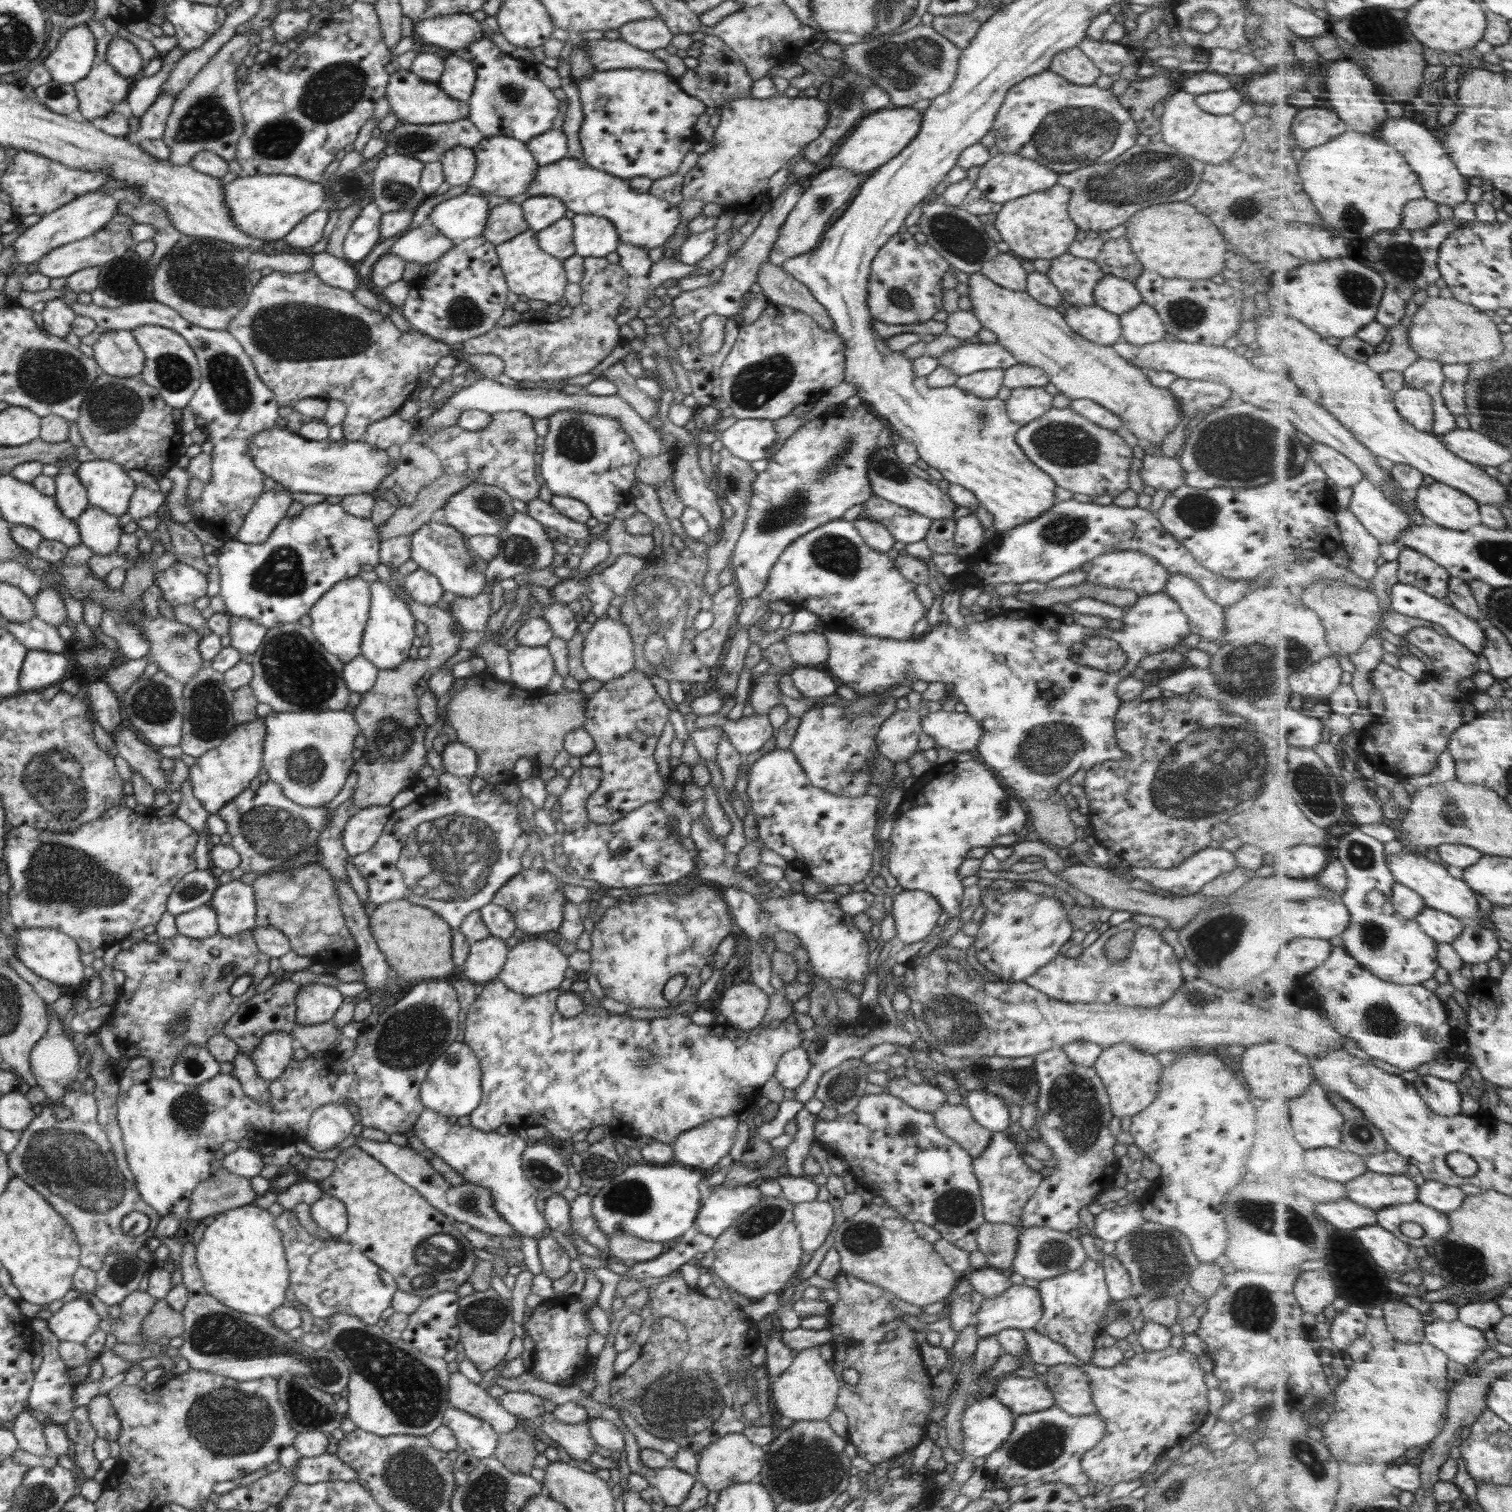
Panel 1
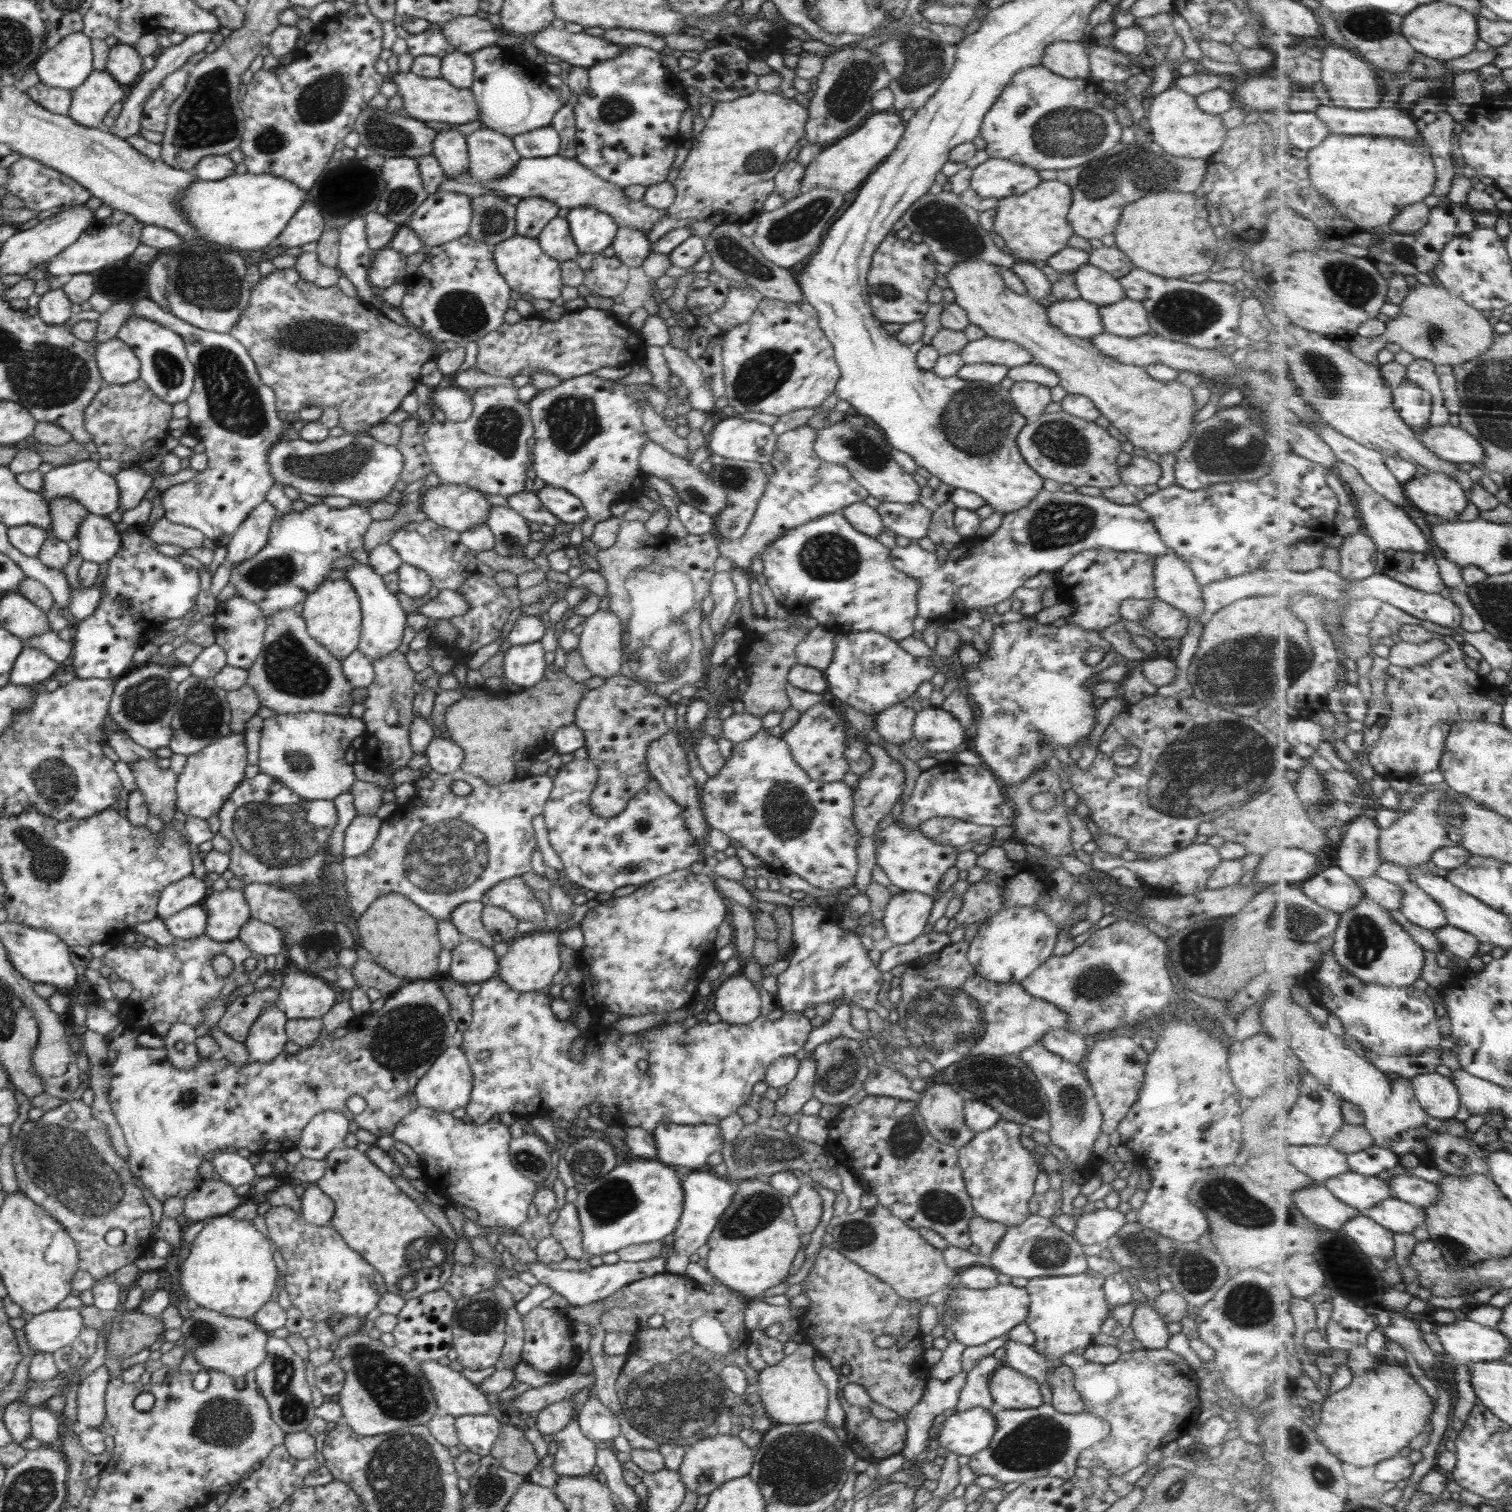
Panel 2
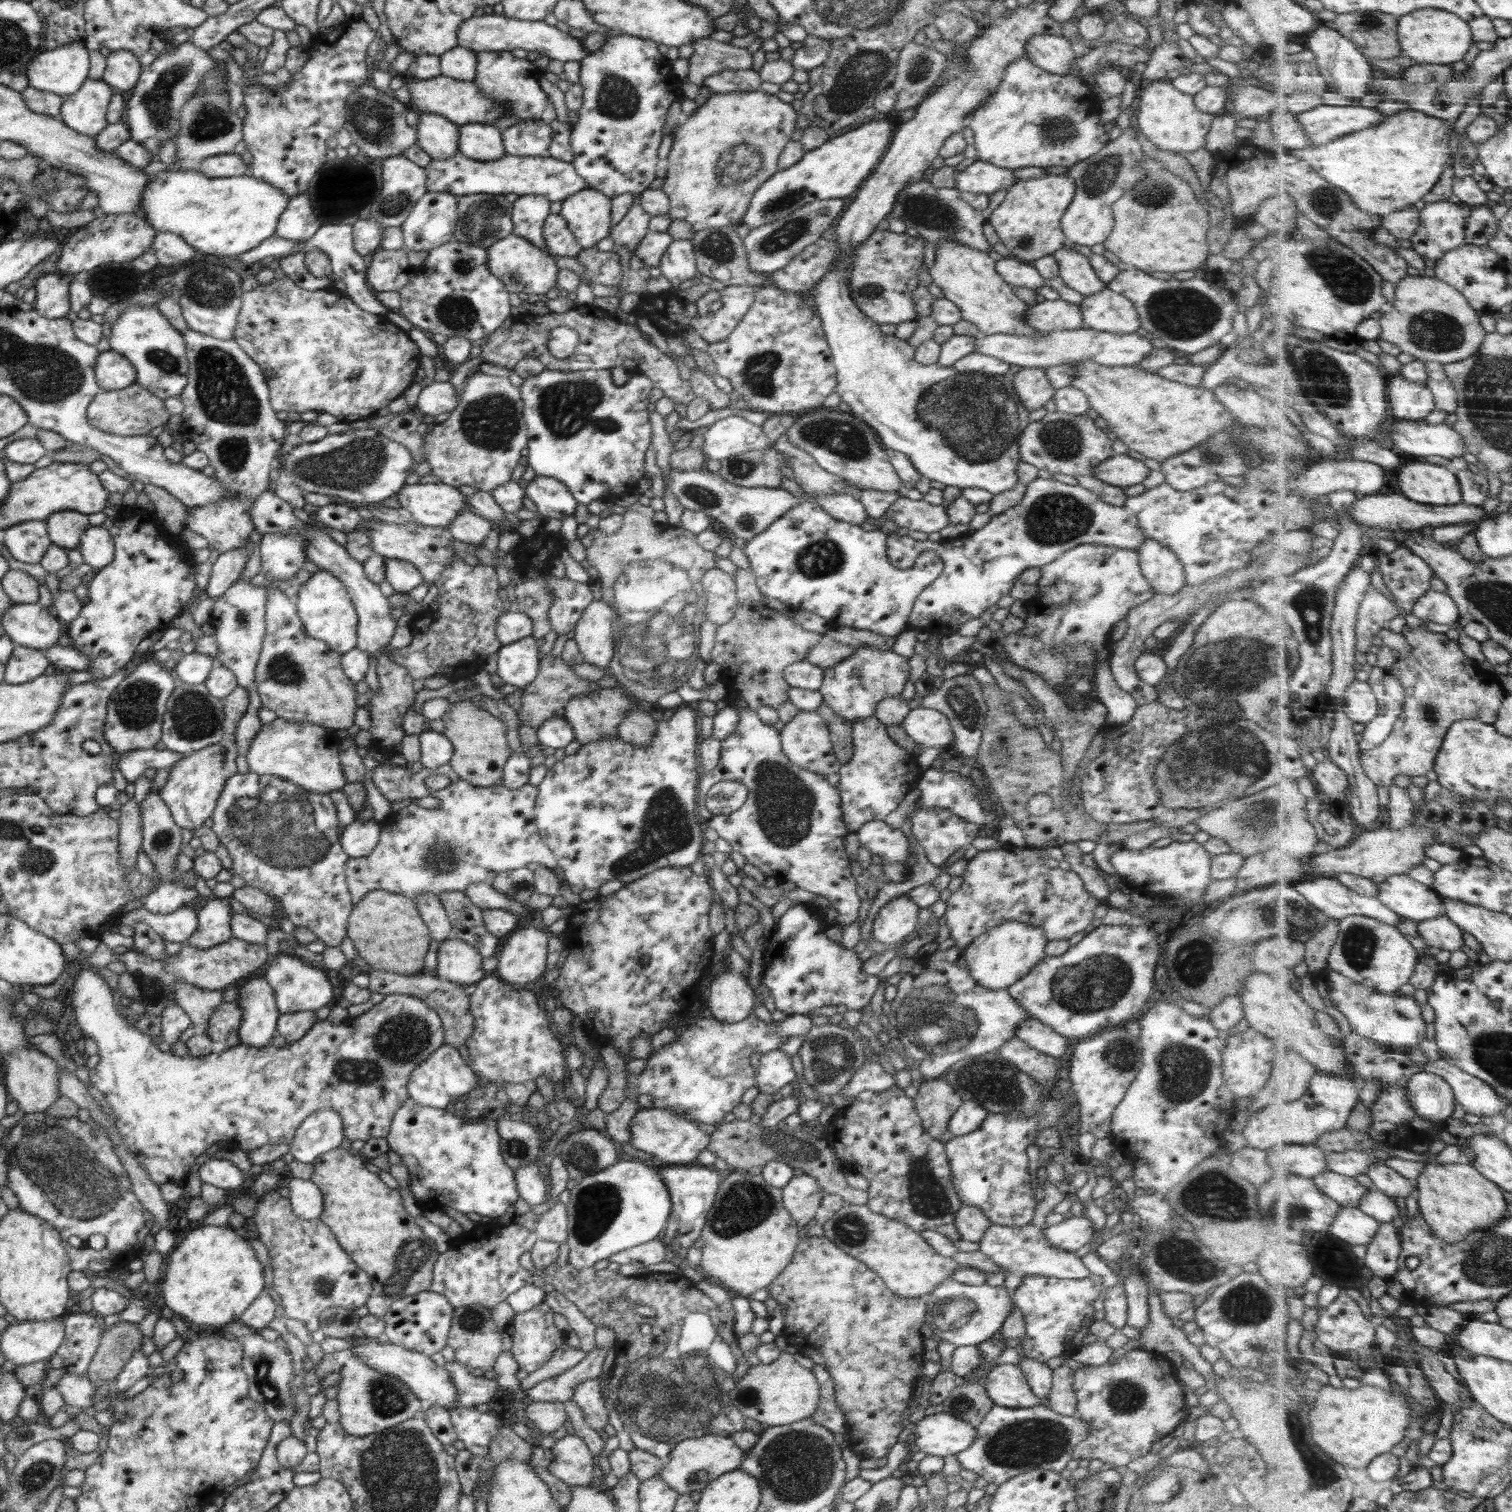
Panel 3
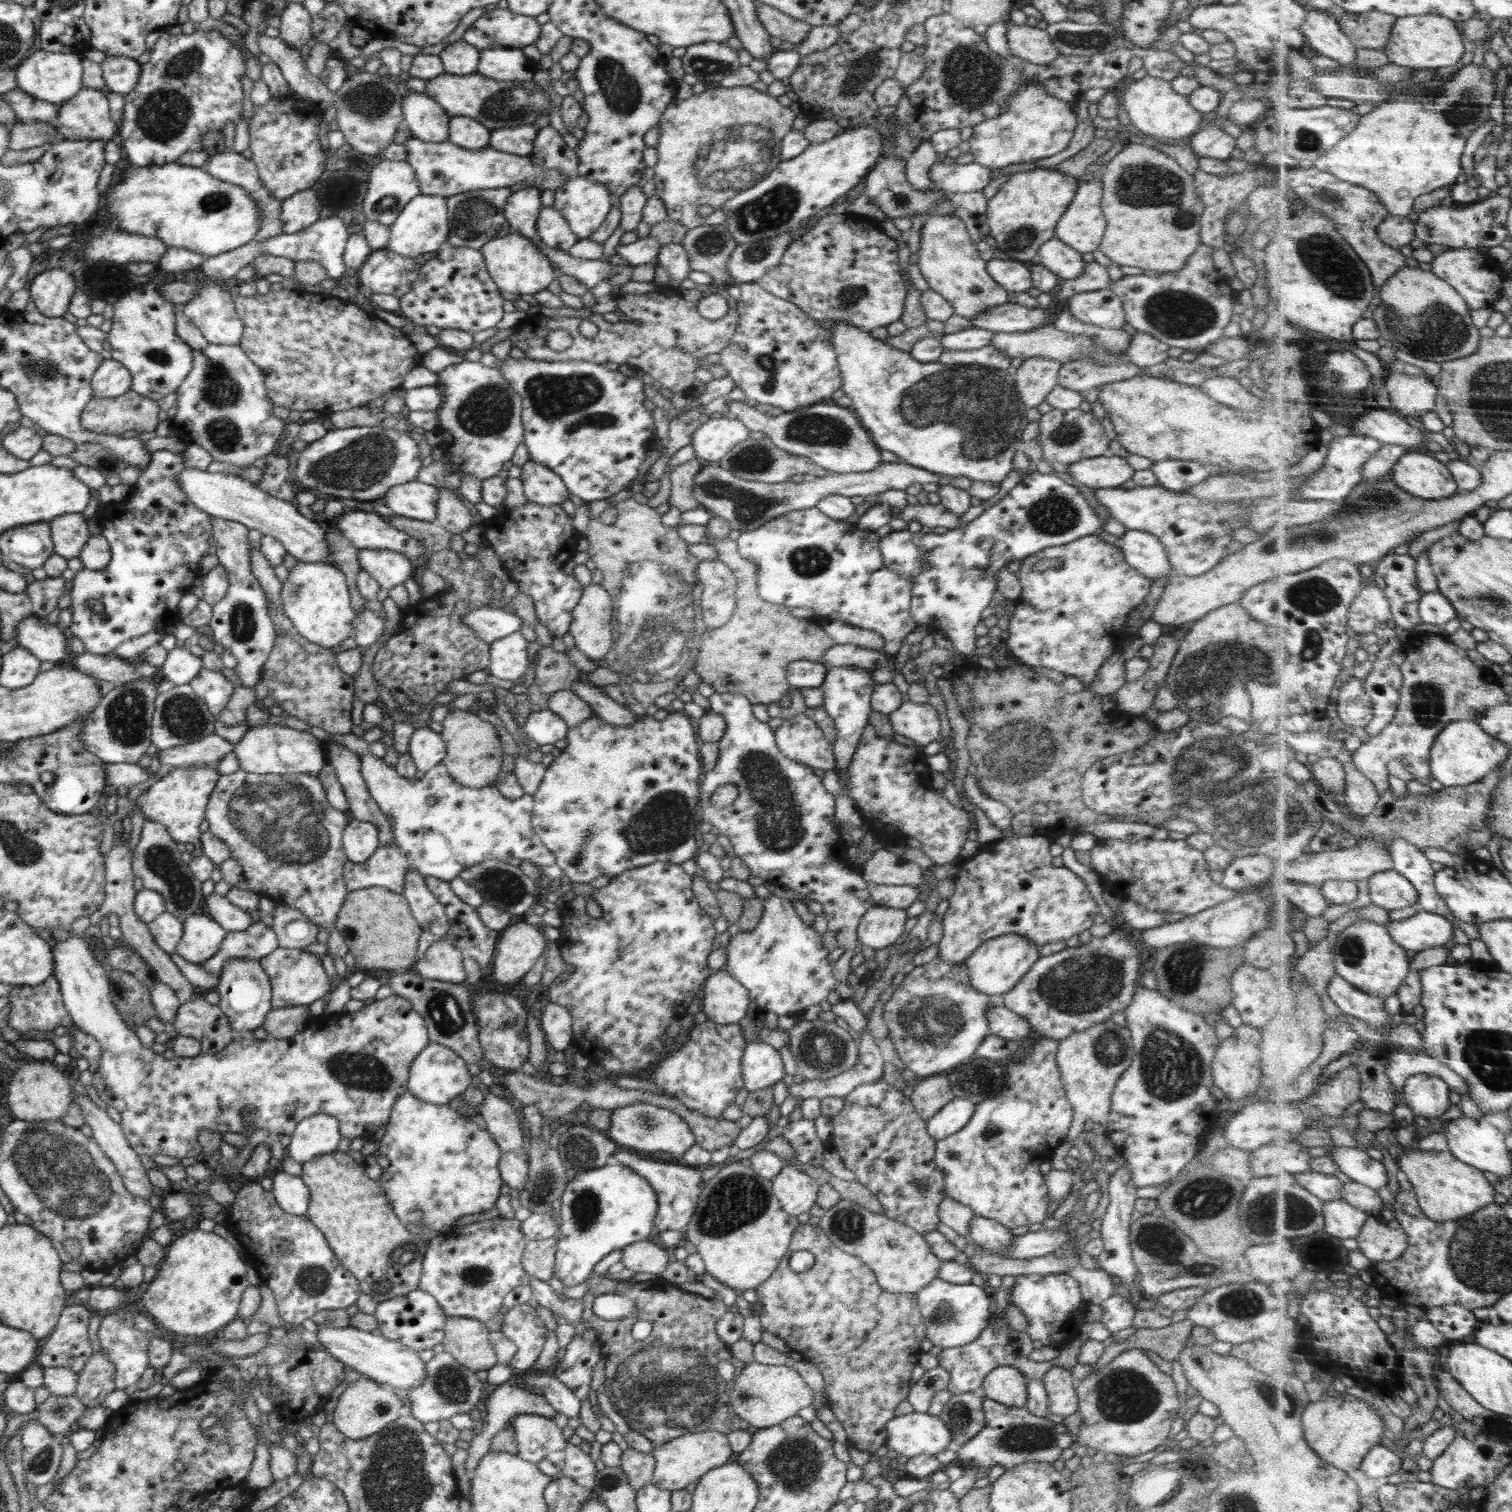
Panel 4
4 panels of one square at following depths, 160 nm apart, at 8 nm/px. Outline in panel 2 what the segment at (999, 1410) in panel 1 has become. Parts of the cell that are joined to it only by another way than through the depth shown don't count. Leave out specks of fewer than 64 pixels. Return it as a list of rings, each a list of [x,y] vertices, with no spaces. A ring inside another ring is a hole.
[[[976,1406],[946,1417],[933,1446],[970,1456],[986,1448],[994,1433],[993,1413],[983,1406]]]

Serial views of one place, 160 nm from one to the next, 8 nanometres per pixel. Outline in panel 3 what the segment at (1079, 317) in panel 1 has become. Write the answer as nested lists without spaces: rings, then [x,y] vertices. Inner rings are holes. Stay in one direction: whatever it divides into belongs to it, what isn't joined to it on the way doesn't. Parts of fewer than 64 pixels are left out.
[[[1060,298],[1039,301],[1028,307],[1025,322],[1040,331],[1069,331],[1086,327],[1079,304],[1070,304]]]

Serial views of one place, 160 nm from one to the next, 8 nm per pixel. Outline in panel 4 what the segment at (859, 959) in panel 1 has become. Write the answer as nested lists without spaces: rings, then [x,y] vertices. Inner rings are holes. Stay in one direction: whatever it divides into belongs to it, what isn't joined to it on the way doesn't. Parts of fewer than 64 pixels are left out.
[[[776,895],[765,898],[758,924],[751,931],[740,930],[731,936],[726,947],[725,970],[749,992],[759,1018],[765,1012],[782,1016],[805,1011],[809,1005],[826,1000],[832,992],[840,992],[844,1001],[852,1001],[849,983],[842,985],[834,978],[833,964],[828,960],[829,951],[822,944],[822,935],[802,921],[792,903]]]

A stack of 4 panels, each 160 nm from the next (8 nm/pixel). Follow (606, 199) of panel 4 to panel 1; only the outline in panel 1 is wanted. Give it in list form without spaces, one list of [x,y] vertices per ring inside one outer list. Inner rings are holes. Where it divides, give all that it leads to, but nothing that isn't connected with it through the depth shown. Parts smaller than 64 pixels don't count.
[[[575,214],[571,221],[575,255],[582,256],[584,259],[604,258],[618,250],[618,245],[621,243],[618,231],[607,218]]]

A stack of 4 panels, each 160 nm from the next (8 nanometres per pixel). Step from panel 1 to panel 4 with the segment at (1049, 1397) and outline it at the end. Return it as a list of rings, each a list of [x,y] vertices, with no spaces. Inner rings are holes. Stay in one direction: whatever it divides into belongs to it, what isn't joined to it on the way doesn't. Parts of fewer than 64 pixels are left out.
[[[999,1365],[985,1376],[982,1395],[1000,1404],[1022,1408],[1027,1401],[1027,1381],[1020,1370]]]

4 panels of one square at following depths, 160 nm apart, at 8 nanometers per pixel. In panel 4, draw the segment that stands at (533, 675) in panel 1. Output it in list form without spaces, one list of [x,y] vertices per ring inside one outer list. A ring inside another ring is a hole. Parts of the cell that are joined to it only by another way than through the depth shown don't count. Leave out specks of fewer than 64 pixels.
[[[514,632],[506,638],[494,640],[490,643],[490,675],[501,680],[517,681],[526,676],[526,673],[531,666],[528,659],[528,643],[521,632]]]

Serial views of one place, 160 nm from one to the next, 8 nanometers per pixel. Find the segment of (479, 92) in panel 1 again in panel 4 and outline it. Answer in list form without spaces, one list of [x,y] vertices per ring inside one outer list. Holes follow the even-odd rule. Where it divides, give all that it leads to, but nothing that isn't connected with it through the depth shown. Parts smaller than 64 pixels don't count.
[[[508,47],[481,50],[477,66],[478,73],[497,81],[532,81],[537,70],[537,62],[526,57],[521,49]]]

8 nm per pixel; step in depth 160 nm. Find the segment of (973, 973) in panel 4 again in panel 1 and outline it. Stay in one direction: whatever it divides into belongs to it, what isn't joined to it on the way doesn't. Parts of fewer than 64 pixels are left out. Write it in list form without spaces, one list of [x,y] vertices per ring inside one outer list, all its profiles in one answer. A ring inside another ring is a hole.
[[[1020,885],[1010,892],[982,889],[981,902],[986,908],[986,917],[981,922],[975,938],[976,958],[978,962],[998,976],[1006,983],[1024,982],[1038,968],[1048,964],[1056,955],[1060,954],[1060,946],[1070,940],[1073,928],[1067,917],[1067,907],[1055,897],[1031,892],[1025,885]]]

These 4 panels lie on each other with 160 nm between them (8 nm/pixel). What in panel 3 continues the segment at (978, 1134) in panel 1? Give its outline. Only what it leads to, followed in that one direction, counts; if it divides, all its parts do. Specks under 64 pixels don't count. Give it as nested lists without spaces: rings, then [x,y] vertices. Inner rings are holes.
[[[930,1079],[923,1083],[918,1083],[917,1086],[918,1094],[913,1100],[924,1131],[935,1140],[944,1144],[950,1142],[954,1135],[948,1129],[948,1122],[950,1122],[950,1118],[954,1116],[954,1112],[960,1108],[964,1101],[946,1081]]]

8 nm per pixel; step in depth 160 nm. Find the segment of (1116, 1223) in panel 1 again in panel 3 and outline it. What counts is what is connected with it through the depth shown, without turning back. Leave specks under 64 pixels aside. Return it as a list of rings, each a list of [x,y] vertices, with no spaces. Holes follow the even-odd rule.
[[[1083,1215],[1079,1218],[1067,1217],[1060,1224],[1048,1226],[1044,1229],[1044,1235],[1052,1246],[1075,1252],[1084,1244],[1092,1244],[1096,1236],[1096,1229],[1089,1218]]]

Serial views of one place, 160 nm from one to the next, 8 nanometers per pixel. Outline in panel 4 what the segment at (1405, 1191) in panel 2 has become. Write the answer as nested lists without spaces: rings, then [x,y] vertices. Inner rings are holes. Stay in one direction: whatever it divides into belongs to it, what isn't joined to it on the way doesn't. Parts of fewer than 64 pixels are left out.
[[[1336,1146],[1330,1156],[1342,1167],[1341,1171],[1354,1181],[1375,1189],[1384,1188],[1390,1182],[1384,1160],[1374,1160],[1368,1152],[1348,1146]]]

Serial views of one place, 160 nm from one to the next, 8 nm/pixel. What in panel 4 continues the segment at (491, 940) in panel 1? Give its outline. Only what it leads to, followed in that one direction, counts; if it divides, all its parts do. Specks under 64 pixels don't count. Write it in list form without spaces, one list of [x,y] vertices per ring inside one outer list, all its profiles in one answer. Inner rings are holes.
[[[437,938],[423,958],[412,964],[411,971],[422,978],[463,984],[466,972],[462,967],[463,952],[444,938]]]

